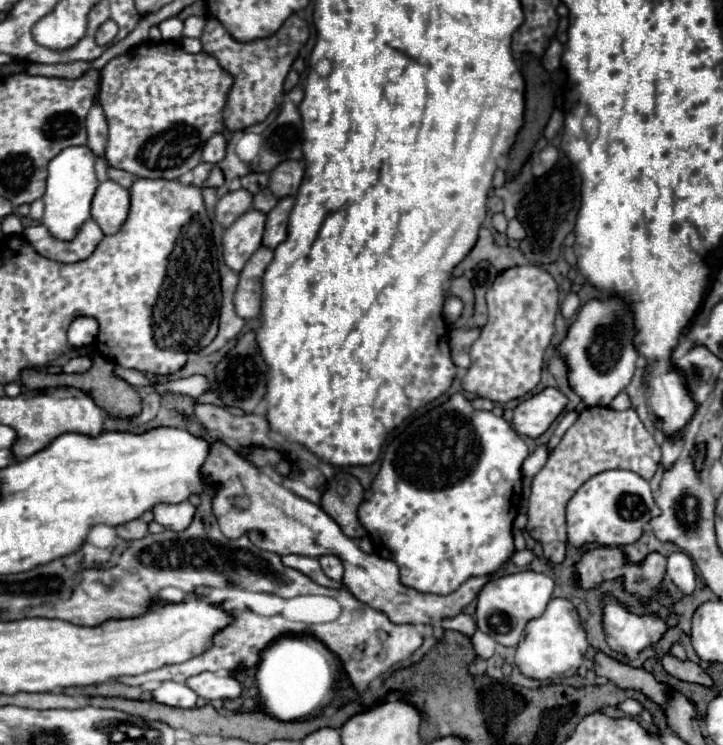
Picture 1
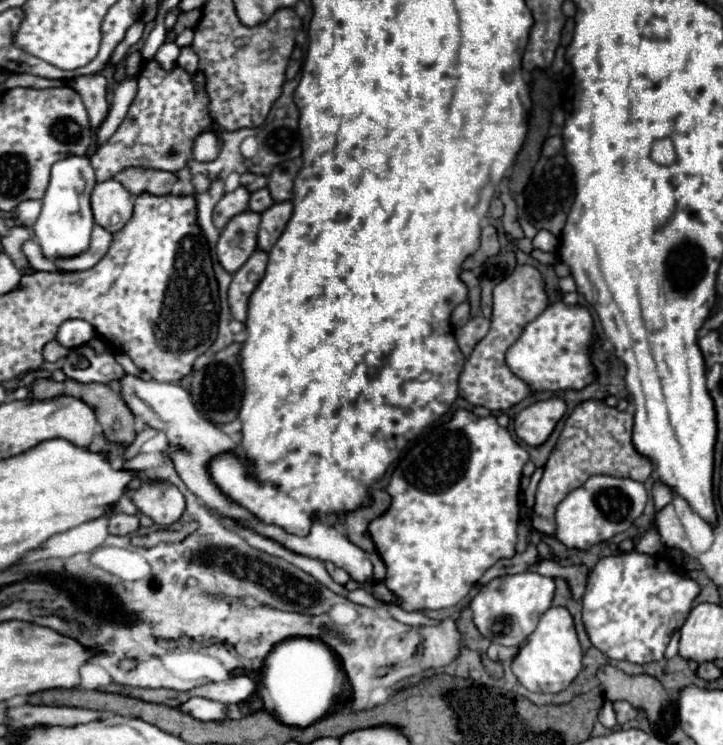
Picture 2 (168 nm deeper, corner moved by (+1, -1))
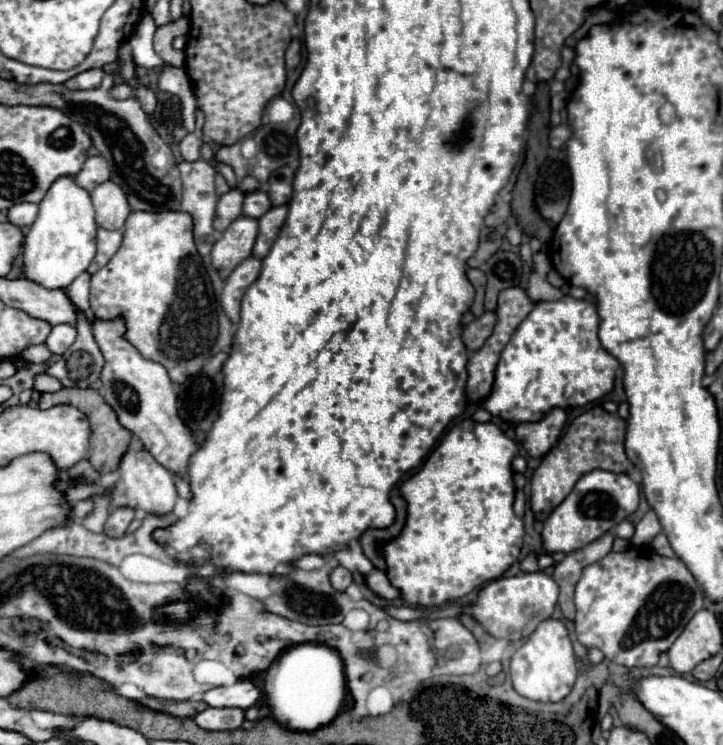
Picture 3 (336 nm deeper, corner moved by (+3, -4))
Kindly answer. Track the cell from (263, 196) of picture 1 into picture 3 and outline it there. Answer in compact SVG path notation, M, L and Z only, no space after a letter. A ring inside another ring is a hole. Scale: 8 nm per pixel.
M255 191L255 193L247 193L245 195L243 215L253 217L253 219L259 219L269 209L271 209L271 201L269 201L269 197L267 197L265 191Z

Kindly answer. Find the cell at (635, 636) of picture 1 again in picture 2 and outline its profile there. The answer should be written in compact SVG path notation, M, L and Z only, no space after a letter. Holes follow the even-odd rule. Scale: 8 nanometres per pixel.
M637 550L617 556L601 558L589 574L587 590L583 594L583 624L585 632L595 648L613 660L627 660L633 664L649 664L663 658L663 652L671 636L683 626L683 620L693 608L693 600L699 596L699 584L689 576L677 572L675 562L665 554L647 556Z

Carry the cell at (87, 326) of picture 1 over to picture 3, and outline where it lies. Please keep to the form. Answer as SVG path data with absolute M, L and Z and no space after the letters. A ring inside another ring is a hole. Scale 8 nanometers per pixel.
M67 323L55 325L55 327L51 329L45 345L49 347L51 353L63 355L63 353L71 347L71 343L75 341L75 337L77 337L77 329L75 329L73 325L67 325Z

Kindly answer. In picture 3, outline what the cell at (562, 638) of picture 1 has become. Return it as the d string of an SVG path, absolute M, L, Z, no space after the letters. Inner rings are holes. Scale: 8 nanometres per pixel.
M545 619L511 659L511 681L519 695L533 701L561 701L571 693L577 679L577 665L569 631L561 619Z

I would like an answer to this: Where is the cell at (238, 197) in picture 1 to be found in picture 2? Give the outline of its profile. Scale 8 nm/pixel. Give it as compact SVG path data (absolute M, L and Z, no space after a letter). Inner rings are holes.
M239 186L233 192L227 192L215 206L213 210L213 222L217 228L223 228L233 216L241 214L247 210L247 202L249 202L249 192L245 186Z

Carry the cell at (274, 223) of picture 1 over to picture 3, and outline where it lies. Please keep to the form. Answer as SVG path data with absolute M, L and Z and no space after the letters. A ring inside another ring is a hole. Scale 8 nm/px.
M287 205L271 207L259 219L259 235L257 235L257 243L253 247L253 255L263 259L269 253L269 249L271 249L271 245L273 245L277 233L279 233L279 229L281 229L281 225L285 223L285 219L287 219Z

